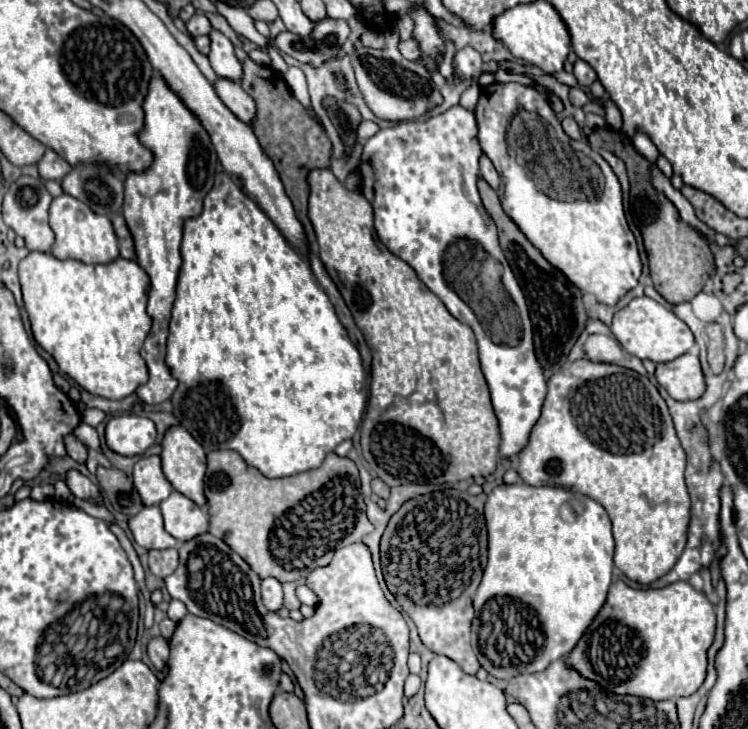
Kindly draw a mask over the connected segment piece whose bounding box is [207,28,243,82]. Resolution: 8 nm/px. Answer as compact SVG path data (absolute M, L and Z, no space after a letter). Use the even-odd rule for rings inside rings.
M215 28L209 32L209 38L211 38L211 52L209 52L207 58L209 58L215 74L221 76L221 78L241 82L243 68L241 68L241 62L237 60L235 52L233 52L231 40Z

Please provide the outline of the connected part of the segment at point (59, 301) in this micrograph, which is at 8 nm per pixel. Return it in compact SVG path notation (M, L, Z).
M29 252L19 264L19 280L33 336L45 352L51 356L55 352L55 362L63 374L71 376L87 392L109 400L121 400L147 382L149 374L139 350L151 328L151 318L145 312L149 276L137 262L117 258L111 264L85 264L57 260L49 252Z

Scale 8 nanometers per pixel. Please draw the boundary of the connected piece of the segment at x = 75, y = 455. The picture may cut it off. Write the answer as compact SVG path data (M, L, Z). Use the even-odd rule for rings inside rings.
M67 434L65 438L65 448L67 448L67 454L73 458L73 460L77 460L77 462L85 462L87 460L87 448L85 448L85 444L81 442L81 440L77 440L73 434Z

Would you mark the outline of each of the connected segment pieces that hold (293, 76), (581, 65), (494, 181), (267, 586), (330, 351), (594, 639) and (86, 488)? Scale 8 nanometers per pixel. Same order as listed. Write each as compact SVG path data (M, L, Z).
M291 66L291 68L285 72L283 78L285 78L285 82L289 84L293 96L311 112L311 116L315 116L315 114L313 114L313 108L311 108L311 102L309 102L309 92L307 92L307 82L305 82L303 70L297 68L297 66Z
M577 60L577 62L573 64L573 74L575 74L575 78L579 80L579 86L581 86L581 88L589 88L589 86L597 80L595 70L593 70L585 60Z
M481 156L481 178L491 186L491 188L499 188L499 174L497 170L493 168L491 160L487 156Z
M265 578L261 582L261 596L267 610L277 612L283 606L283 586L275 578Z
M223 172L215 176L213 188L205 196L203 212L197 218L187 220L187 224L183 226L181 256L183 256L183 264L177 280L177 298L171 310L167 358L165 358L171 374L179 382L179 386L171 396L171 402L173 402L173 414L179 418L181 426L185 426L191 432L191 436L199 440L199 444L203 444L205 450L219 450L219 448L235 450L243 456L243 460L249 466L257 468L267 478L295 476L305 470L313 470L321 466L323 458L329 452L333 452L337 444L349 440L357 432L357 426L361 424L367 405L366 372L357 346L349 340L347 330L341 326L327 294L315 280L307 260L293 250L293 246L283 238L283 234L271 222L271 218L237 186L237 182L231 176Z
M617 580L611 584L607 600L603 604L603 608L599 610L599 614L595 616L595 620L589 624L589 628L583 632L581 640L577 642L577 646L567 654L567 668L575 668L575 672L579 672L583 678L597 682L601 688L605 688L607 692L619 694L619 696L639 696L639 698L649 698L649 700L675 700L675 698L683 698L683 696L691 696L705 680L705 668L707 668L707 648L713 642L713 634L715 634L715 612L713 612L713 604L705 598L703 592L695 590L689 582L675 582L675 584L667 584L663 588L631 588L627 586L623 580Z
M67 470L65 472L65 482L67 482L69 490L77 498L87 498L87 500L93 500L93 502L99 502L101 500L99 488L87 476L83 476L79 470Z

